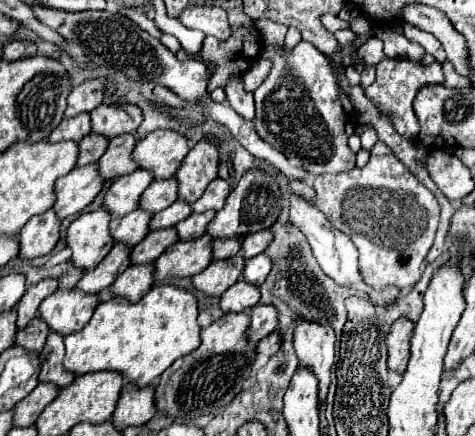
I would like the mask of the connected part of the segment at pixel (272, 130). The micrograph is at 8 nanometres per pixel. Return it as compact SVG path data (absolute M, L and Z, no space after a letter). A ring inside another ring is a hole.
M301 41L285 53L281 53L281 45L265 43L261 57L273 61L273 65L269 77L255 89L259 137L287 157L303 159L305 169L313 175L353 169L355 153L347 147L347 139L355 131L357 117L349 97L337 85L329 59L309 41Z

